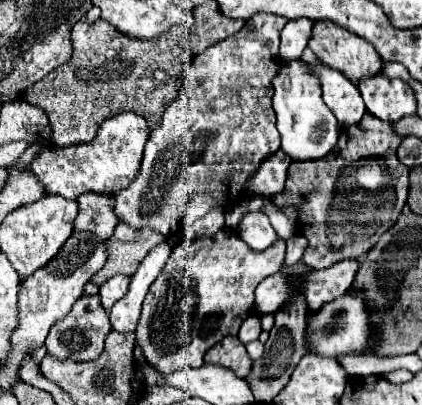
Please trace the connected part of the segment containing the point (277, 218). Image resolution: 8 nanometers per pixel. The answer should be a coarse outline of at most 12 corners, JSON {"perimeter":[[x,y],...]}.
{"perimeter":[[269,204],[261,210],[271,216],[271,226],[279,238],[295,234],[295,222]]}

